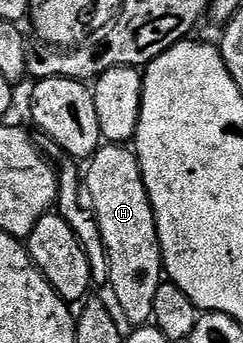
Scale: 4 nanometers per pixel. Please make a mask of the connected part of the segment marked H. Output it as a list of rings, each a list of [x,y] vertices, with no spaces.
[[[106,143],[98,148],[87,167],[83,172],[83,188],[103,234],[103,246],[111,266],[108,287],[113,288],[113,296],[130,325],[148,325],[153,319],[155,290],[163,282],[163,265],[161,234],[141,177],[137,153],[119,144]]]

